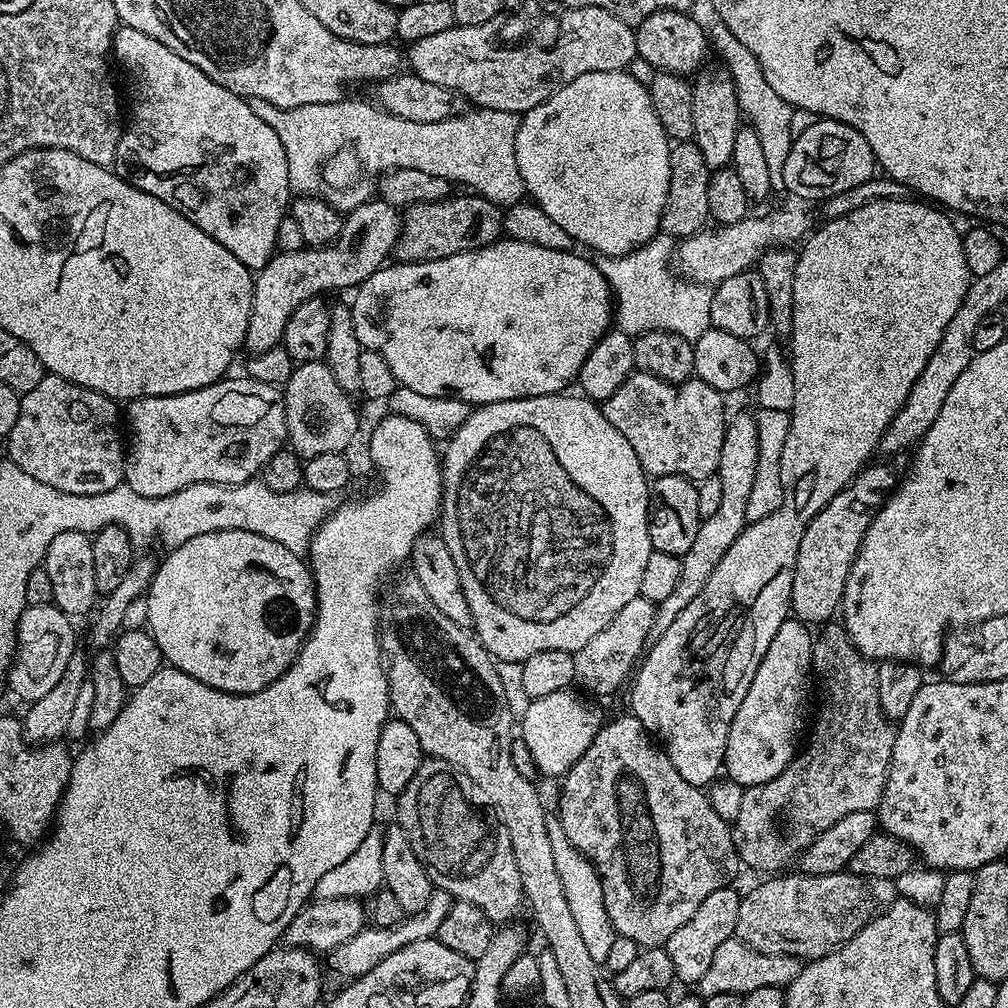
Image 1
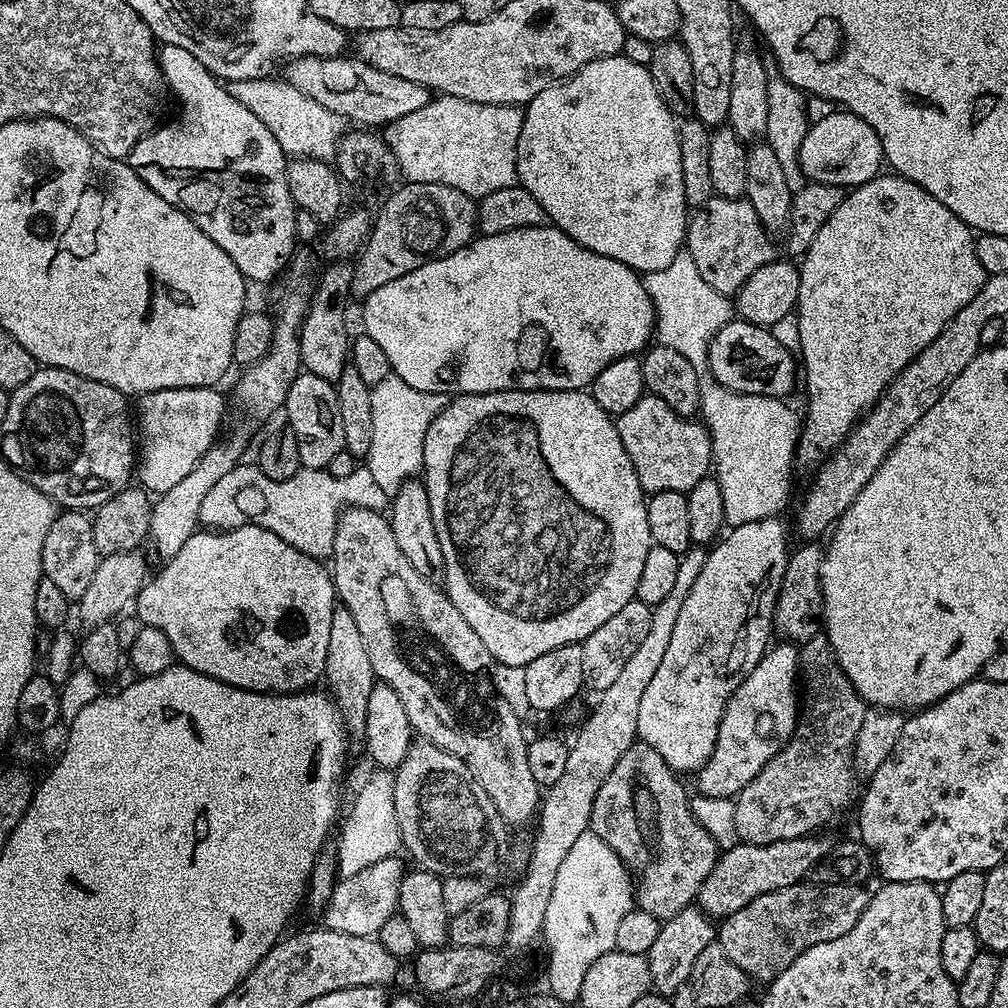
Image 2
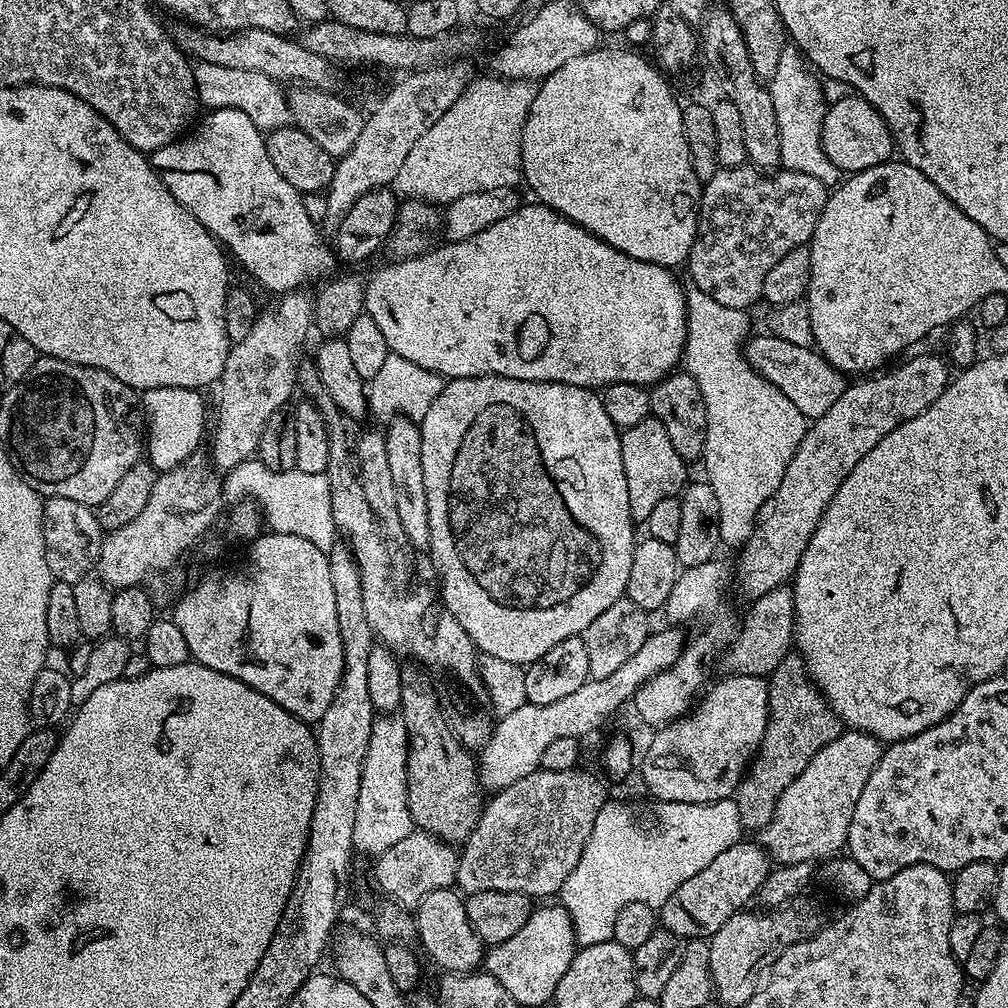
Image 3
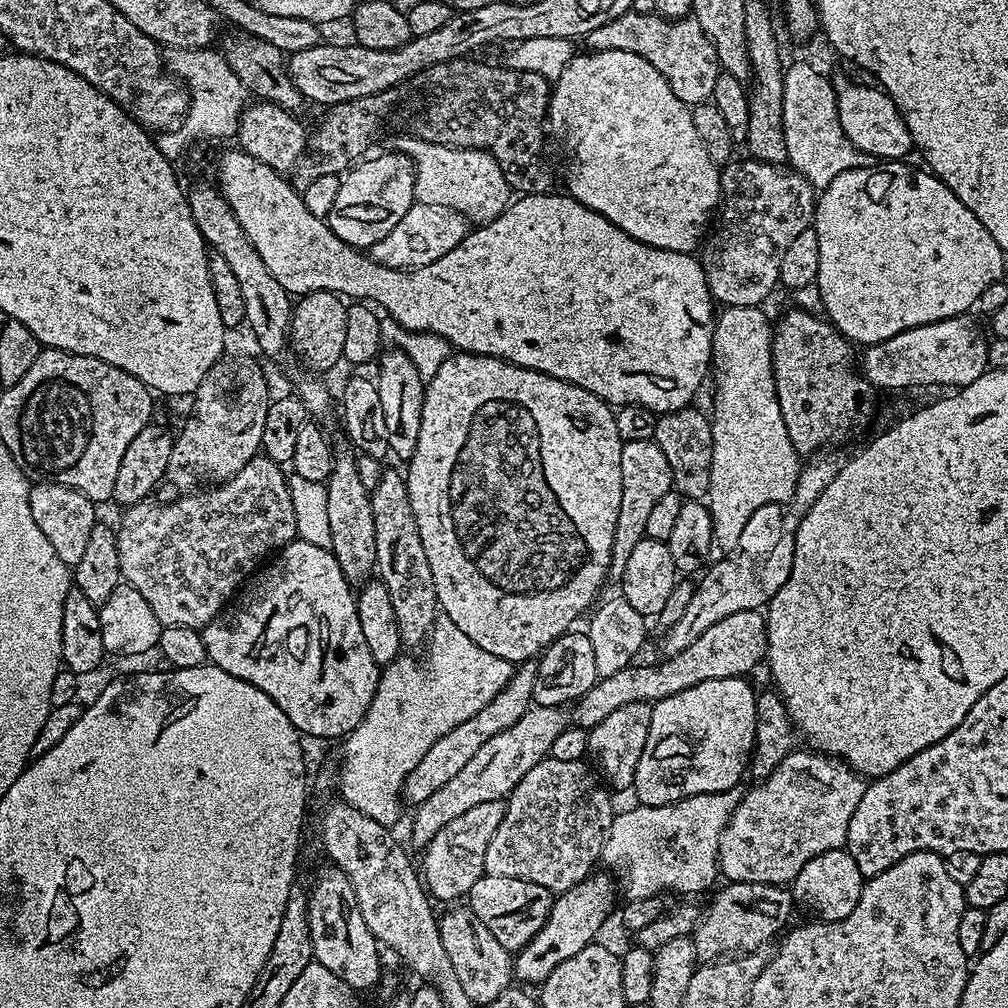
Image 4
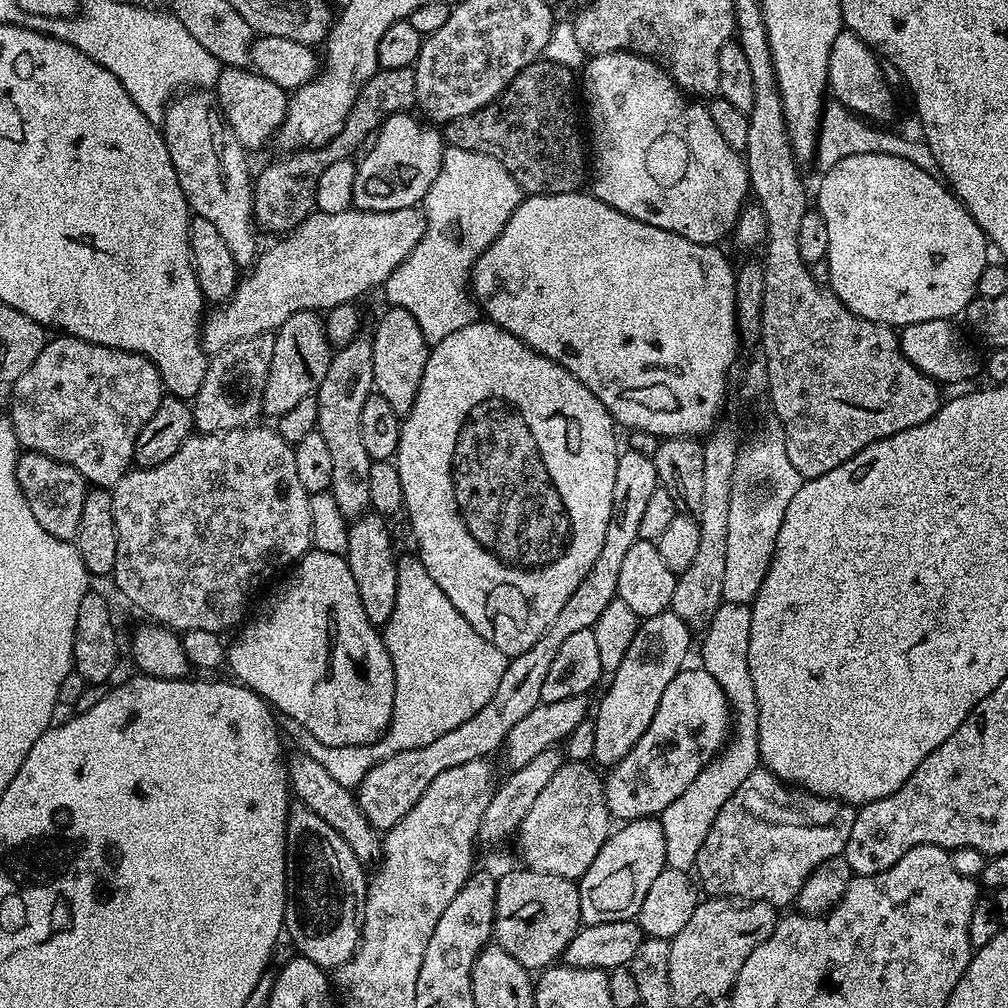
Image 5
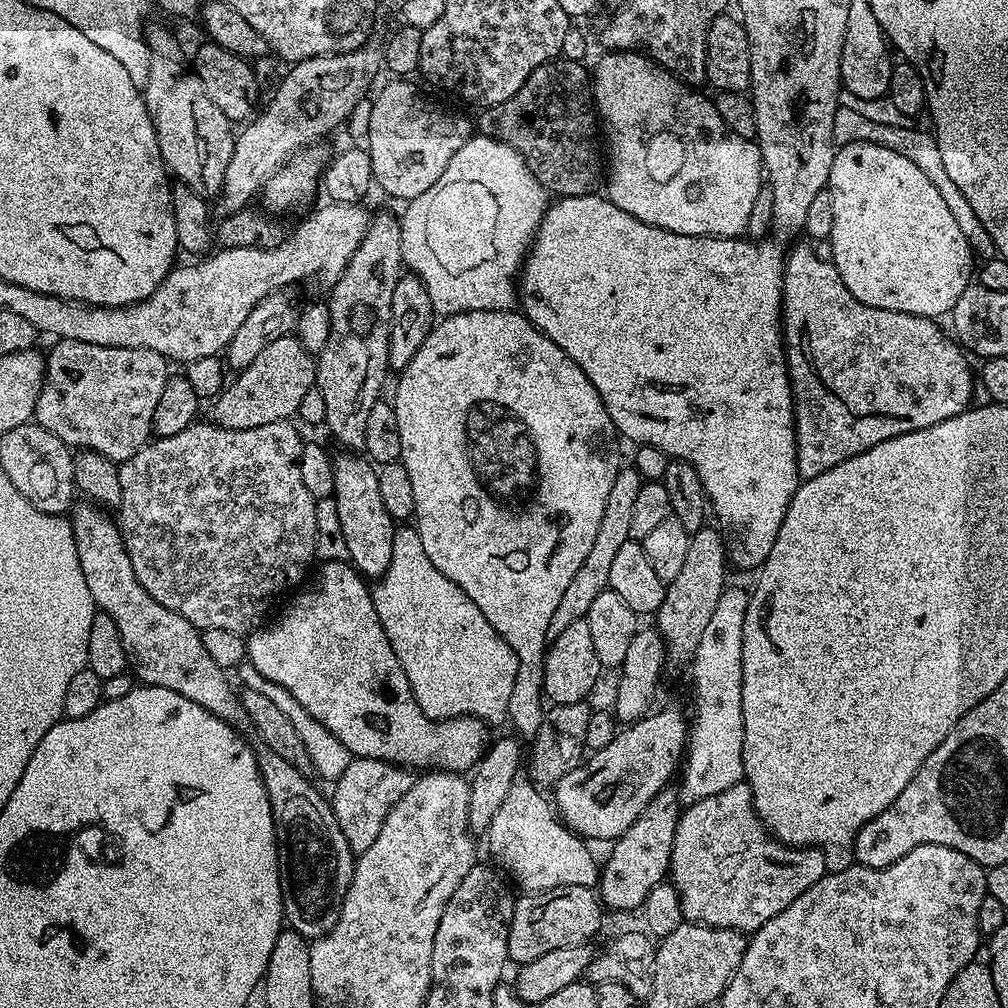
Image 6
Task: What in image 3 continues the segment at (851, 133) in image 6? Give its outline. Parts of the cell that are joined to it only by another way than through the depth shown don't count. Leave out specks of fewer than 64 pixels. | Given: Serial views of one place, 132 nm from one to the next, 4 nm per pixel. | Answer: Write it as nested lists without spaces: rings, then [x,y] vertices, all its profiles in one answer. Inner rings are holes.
[[[789,42],[782,50],[778,68],[767,81],[770,98],[774,98],[774,115],[778,117],[780,162],[785,169],[810,174],[810,178],[818,178],[818,182],[835,186],[841,183],[842,173],[838,166],[834,166],[834,162],[830,162],[830,158],[826,158],[826,150],[822,146],[822,122],[826,111],[824,88],[819,84],[821,81],[811,74],[803,52]]]

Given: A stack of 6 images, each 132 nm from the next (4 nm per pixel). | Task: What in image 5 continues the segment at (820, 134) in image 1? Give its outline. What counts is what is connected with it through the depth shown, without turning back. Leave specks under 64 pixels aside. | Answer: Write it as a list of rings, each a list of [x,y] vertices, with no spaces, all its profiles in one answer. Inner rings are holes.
[[[841,30],[838,38],[834,38],[834,46],[830,46],[830,62],[828,63],[828,86],[835,103],[844,104],[863,116],[869,122],[888,122],[892,116],[892,92],[884,81],[884,72],[880,69],[881,61],[875,52],[868,47],[862,38],[853,32]]]

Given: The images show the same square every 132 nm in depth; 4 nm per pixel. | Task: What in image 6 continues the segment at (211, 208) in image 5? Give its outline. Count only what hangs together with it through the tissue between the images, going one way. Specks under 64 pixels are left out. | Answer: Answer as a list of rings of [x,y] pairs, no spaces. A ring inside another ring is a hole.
[[[149,23],[146,28],[148,77],[142,95],[156,131],[160,157],[163,158],[169,173],[179,183],[190,186],[190,190],[194,190],[202,197],[215,198],[220,194],[226,166],[230,166],[230,154],[234,154],[236,136],[233,121],[228,120],[226,114],[222,114],[222,110],[214,106],[214,102],[210,102],[210,97],[206,95],[206,89],[202,86],[202,78],[198,78],[195,67],[190,63],[189,53],[188,56],[184,53],[179,38],[170,29],[163,28],[160,24],[151,24]]]

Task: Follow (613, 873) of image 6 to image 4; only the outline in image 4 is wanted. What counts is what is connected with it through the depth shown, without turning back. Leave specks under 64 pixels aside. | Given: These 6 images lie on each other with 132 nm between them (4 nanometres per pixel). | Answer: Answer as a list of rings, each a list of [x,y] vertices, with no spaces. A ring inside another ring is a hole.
[[[592,874],[580,884],[559,893],[553,899],[552,909],[538,934],[521,948],[514,956],[514,976],[517,981],[525,980],[528,984],[539,986],[544,983],[554,966],[566,962],[566,958],[574,958],[578,950],[593,943],[596,931],[608,920],[612,907],[616,904],[616,892],[618,896],[618,884],[608,876]]]

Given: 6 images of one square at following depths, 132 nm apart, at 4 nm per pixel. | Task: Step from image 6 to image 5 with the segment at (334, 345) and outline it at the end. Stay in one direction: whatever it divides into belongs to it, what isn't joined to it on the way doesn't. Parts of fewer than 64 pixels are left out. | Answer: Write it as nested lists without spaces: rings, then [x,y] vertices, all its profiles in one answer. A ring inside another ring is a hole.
[[[361,334],[345,348],[333,351],[330,370],[326,370],[326,378],[322,378],[322,386],[314,394],[318,402],[316,431],[322,434],[330,450],[330,491],[338,510],[349,522],[365,515],[370,508],[370,468],[373,460],[370,454],[366,454],[366,446],[362,442],[362,406],[366,398],[373,395],[373,378],[372,337]]]

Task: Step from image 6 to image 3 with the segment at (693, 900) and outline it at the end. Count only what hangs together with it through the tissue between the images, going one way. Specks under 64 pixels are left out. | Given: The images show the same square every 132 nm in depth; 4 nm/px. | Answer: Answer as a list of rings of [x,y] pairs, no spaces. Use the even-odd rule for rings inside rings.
[[[855,730],[841,731],[840,737],[822,746],[822,750],[810,758],[810,766],[786,786],[778,798],[772,820],[759,829],[760,847],[777,865],[824,862],[835,857],[848,843],[854,806],[858,806],[862,786],[870,782],[870,774],[874,774],[874,766],[878,766],[885,750],[885,745],[875,736]]]

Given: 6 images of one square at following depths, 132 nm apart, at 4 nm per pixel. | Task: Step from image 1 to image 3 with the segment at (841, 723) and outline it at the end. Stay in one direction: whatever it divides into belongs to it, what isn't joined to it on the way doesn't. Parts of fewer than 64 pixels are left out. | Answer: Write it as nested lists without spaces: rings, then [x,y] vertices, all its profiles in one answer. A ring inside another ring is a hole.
[[[789,652],[786,658],[782,658],[782,662],[778,662],[778,666],[774,666],[766,679],[766,734],[762,734],[760,748],[734,793],[740,827],[744,830],[759,830],[769,824],[778,806],[778,798],[786,790],[786,786],[790,786],[790,782],[794,782],[794,778],[798,778],[798,774],[802,774],[806,766],[810,766],[810,758],[814,758],[814,754],[818,754],[822,746],[837,740],[842,731],[838,714],[834,714],[824,693],[816,689],[799,652]]]

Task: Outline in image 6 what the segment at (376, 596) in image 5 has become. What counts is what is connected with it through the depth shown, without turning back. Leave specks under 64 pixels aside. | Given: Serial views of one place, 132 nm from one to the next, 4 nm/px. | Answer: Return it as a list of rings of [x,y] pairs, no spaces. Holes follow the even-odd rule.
[[[344,454],[333,459],[336,520],[340,523],[340,536],[344,539],[347,559],[353,568],[365,578],[379,578],[390,566],[390,554],[394,550],[394,534],[397,525],[386,512],[378,488],[379,474],[373,461],[360,454]]]

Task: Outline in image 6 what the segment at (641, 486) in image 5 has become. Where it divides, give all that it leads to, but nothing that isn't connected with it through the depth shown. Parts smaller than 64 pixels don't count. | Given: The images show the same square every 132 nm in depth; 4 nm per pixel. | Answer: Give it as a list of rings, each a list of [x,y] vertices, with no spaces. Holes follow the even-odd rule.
[[[621,467],[620,473],[614,478],[614,486],[610,486],[610,498],[606,502],[606,510],[602,510],[602,523],[598,526],[598,534],[594,538],[594,546],[590,546],[590,554],[586,554],[586,562],[578,566],[578,574],[570,578],[570,586],[562,593],[562,599],[558,602],[558,610],[554,610],[554,618],[550,618],[549,637],[562,634],[570,622],[578,622],[585,619],[598,594],[609,591],[610,565],[614,562],[618,549],[622,542],[630,539],[630,521],[634,518],[634,502],[638,502],[638,490],[642,483],[642,477],[635,467]],[[357,756],[346,766],[346,774],[334,781],[336,788],[330,792],[332,812],[338,818],[338,826],[342,834],[346,834],[346,842],[353,853],[359,854],[370,850],[374,838],[382,830],[382,822],[386,822],[386,814],[410,790],[414,776],[409,769],[399,764],[389,764],[386,760],[375,760],[365,756]]]

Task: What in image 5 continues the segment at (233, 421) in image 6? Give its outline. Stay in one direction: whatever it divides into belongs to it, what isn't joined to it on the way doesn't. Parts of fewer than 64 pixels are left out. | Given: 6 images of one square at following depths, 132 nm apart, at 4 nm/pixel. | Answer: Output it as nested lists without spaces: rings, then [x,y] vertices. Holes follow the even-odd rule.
[[[319,311],[290,314],[286,322],[276,329],[273,362],[269,368],[268,381],[263,395],[263,415],[279,418],[291,410],[302,398],[315,394],[330,370],[333,347],[328,343],[326,324]]]

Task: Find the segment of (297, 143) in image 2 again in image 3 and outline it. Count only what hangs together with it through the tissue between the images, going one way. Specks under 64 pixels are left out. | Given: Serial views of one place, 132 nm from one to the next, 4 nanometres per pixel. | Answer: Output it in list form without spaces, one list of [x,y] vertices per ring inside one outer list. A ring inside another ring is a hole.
[[[197,63],[192,73],[196,79],[199,103],[203,107],[205,104],[205,109],[242,110],[242,114],[246,114],[246,118],[250,118],[250,122],[254,122],[254,126],[265,134],[285,127],[292,119],[285,89],[266,74],[258,74],[258,70],[234,70],[231,66]]]

